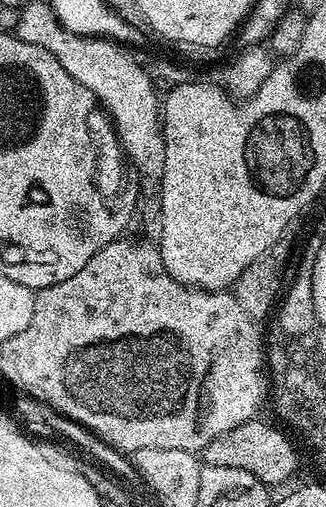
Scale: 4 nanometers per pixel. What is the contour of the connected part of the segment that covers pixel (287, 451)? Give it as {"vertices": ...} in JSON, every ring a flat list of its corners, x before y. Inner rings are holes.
{"vertices":[[252,420,217,436,217,440,209,443,201,451,201,458,206,465,221,468,245,468,245,472,253,472,257,480,261,480,269,488,276,488,287,482,295,474,299,466,299,454,295,446,278,430,278,425,270,426,267,422]]}

